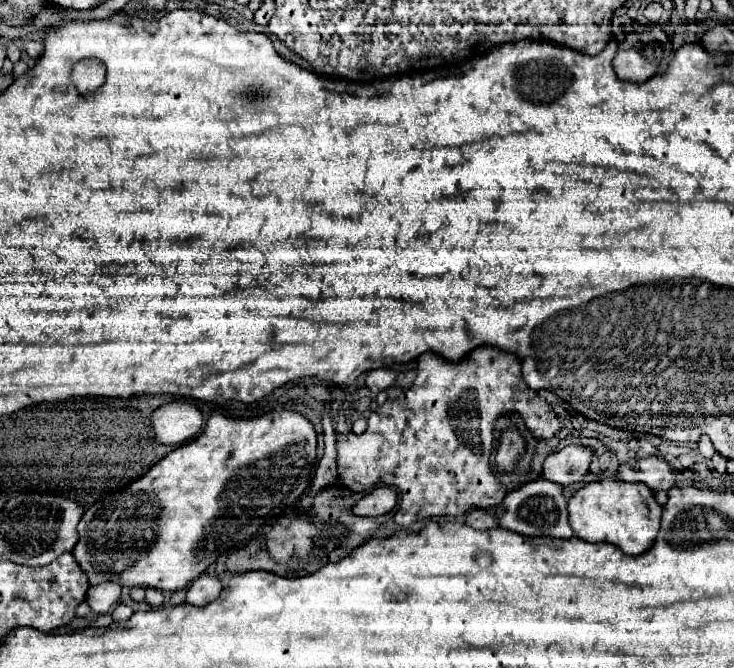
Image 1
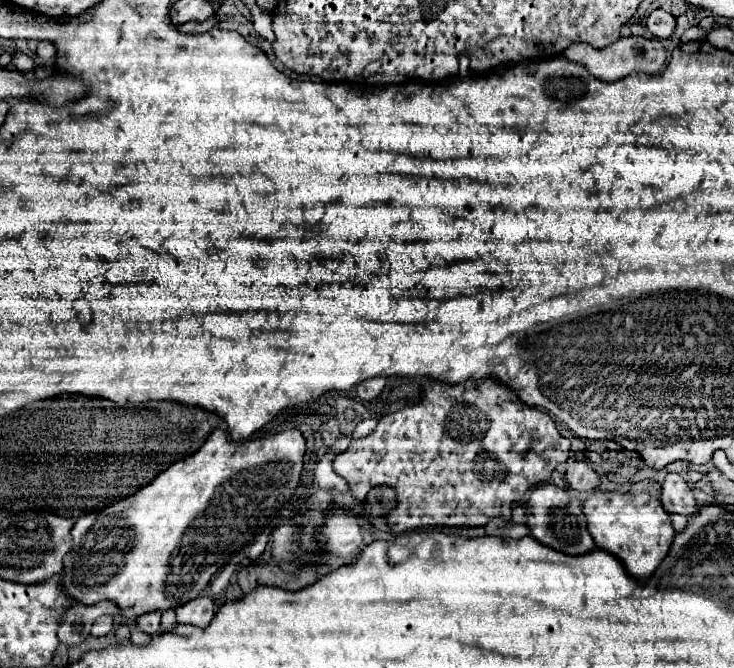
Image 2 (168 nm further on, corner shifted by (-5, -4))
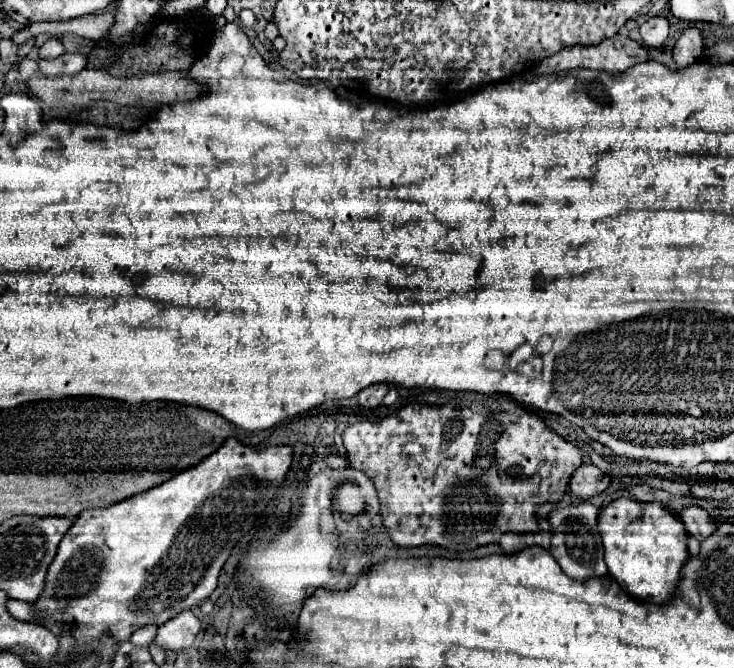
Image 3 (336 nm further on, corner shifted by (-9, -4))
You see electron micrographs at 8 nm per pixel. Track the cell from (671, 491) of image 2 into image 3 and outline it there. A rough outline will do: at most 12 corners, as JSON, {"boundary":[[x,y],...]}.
{"boundary":[[687,505],[679,513],[685,529],[697,539],[717,529],[703,507]]}

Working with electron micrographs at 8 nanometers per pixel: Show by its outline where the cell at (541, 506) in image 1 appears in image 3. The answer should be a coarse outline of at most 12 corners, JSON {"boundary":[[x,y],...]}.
{"boundary":[[599,507],[551,531],[551,555],[573,579],[601,577]]}

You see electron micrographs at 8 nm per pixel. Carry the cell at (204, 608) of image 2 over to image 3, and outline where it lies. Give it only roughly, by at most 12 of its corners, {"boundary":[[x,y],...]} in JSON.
{"boundary":[[193,611],[179,613],[159,627],[163,649],[189,647],[203,623]]}

